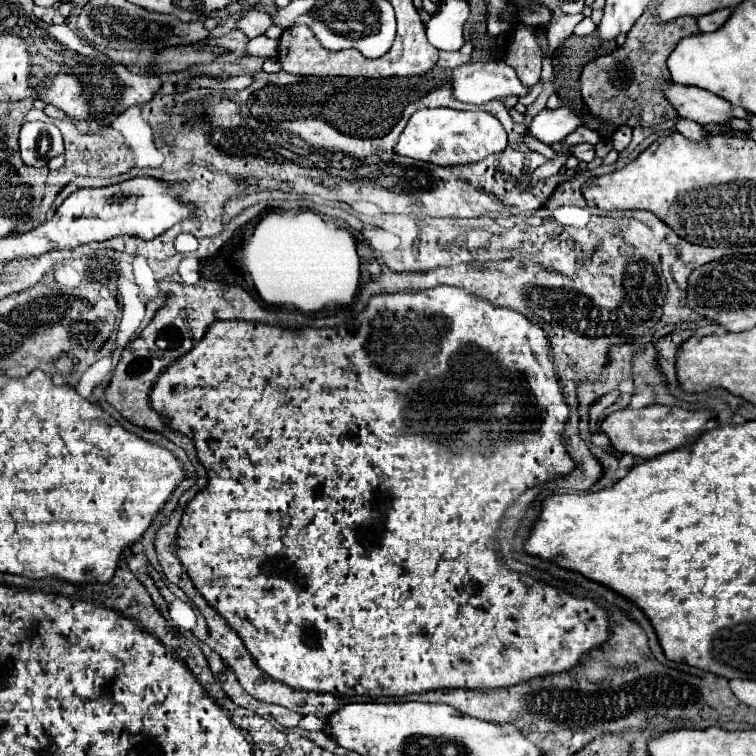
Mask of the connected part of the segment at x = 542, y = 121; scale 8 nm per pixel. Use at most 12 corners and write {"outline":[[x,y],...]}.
{"outline":[[565,106],[545,108],[533,118],[527,134],[551,146],[579,124]]}

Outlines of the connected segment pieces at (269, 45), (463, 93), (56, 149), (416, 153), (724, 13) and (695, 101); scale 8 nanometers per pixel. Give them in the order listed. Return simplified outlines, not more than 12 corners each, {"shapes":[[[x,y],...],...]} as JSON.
{"shapes":[[[267,36],[247,42],[247,52],[253,56],[273,58],[277,46]],[[503,60],[453,68],[453,98],[485,104],[527,88]],[[25,122],[19,152],[27,166],[47,166],[63,154],[61,132]],[[423,108],[395,154],[481,162],[507,146],[489,112]],[[723,8],[707,16],[699,16],[701,32],[715,32],[733,14],[733,8]],[[673,84],[667,100],[681,118],[725,126],[731,102],[695,86]]]}

